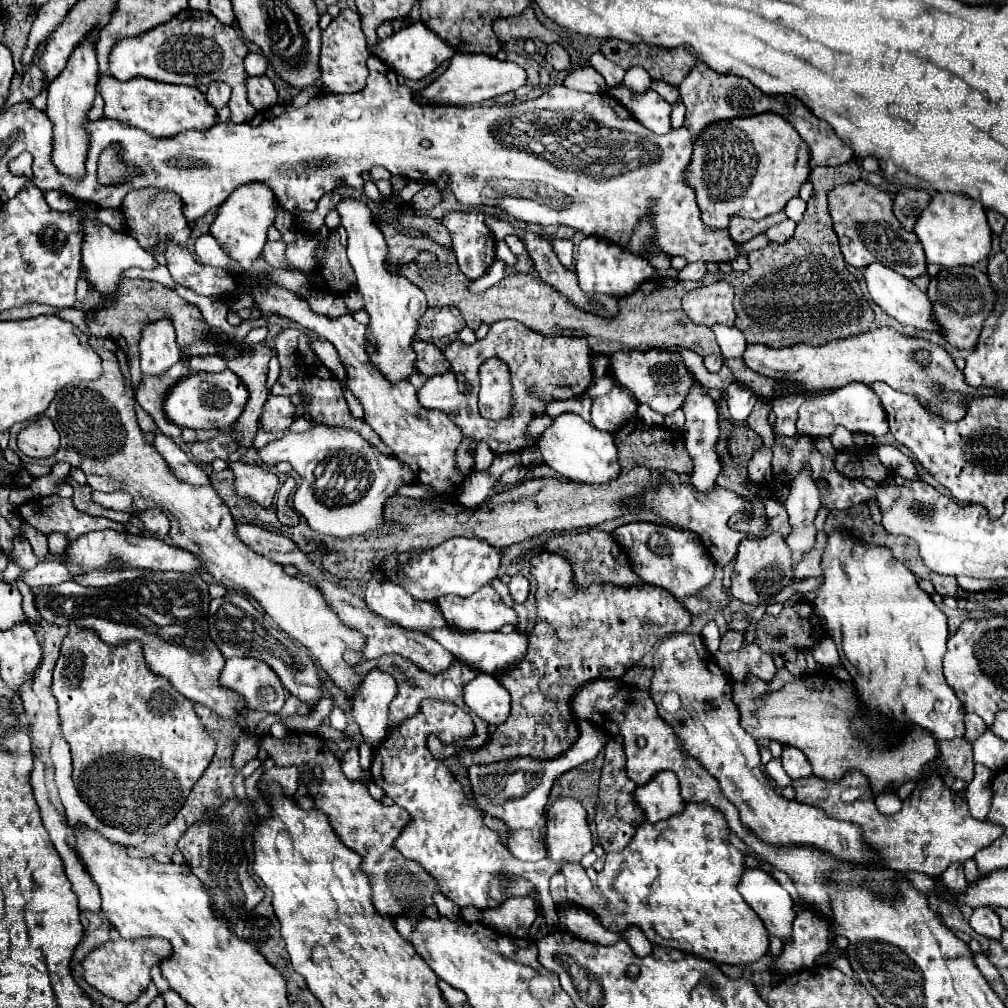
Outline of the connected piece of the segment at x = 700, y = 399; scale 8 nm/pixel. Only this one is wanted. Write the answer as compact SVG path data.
M697 381L685 399L685 417L687 417L685 445L687 445L687 451L693 457L693 465L695 465L695 471L691 475L691 483L699 493L711 493L711 489L715 489L715 479L721 471L721 465L719 465L719 459L715 453L715 441L719 437L719 423L717 423L715 401L711 401L709 397L703 395L703 387Z

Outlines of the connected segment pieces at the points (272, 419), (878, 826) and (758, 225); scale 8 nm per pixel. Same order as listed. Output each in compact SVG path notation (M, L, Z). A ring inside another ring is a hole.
M269 395L267 403L263 405L263 413L261 413L261 429L265 433L281 433L285 429L289 429L289 425L293 423L295 417L295 407L291 405L289 397L279 397L279 395Z
M853 771L851 777L835 783L835 787L833 783L827 783L815 775L811 775L809 779L793 781L793 787L797 801L817 805L835 819L845 819L861 825L863 837L867 837L867 845L871 845L871 849L879 849L879 853L883 853L883 861L887 861L887 867L895 871L917 871L939 877L951 863L965 863L979 849L991 845L1003 833L1003 827L995 823L975 821L969 815L967 803L959 797L959 793L945 785L939 775L931 775L929 779L919 781L915 791L903 801L903 809L897 815L881 815L877 811L869 781L859 771ZM851 787L861 787L863 795L855 801L845 803L841 795L845 789ZM953 799L959 799L959 805Z
M783 211L767 217L767 219L761 219L761 221L751 221L751 219L743 219L743 217L733 217L731 223L729 223L729 233L733 237L733 241L737 243L745 243L749 241L751 237L759 235L759 233L765 233L771 225L777 225L785 219L787 215Z

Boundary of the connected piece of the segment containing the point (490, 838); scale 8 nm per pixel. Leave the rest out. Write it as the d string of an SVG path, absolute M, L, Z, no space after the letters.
M405 719L399 727L389 729L385 741L373 753L373 783L377 783L385 795L395 801L395 805L403 807L411 815L403 833L395 839L395 849L431 873L431 877L441 885L441 893L459 907L475 905L477 909L485 909L489 881L497 873L509 873L533 881L537 893L541 893L542 915L549 932L553 933L559 920L549 891L549 879L559 873L563 865L547 859L535 863L515 861L499 835L483 823L481 813L467 803L461 785L455 781L445 763L431 755L427 749L428 735L429 732L421 731L413 719Z

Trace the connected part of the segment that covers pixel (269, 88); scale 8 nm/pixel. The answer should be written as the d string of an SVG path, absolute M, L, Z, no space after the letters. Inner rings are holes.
M265 75L247 77L245 83L247 83L247 99L257 111L271 109L271 105L277 103L277 89L269 81L269 77L265 77Z

